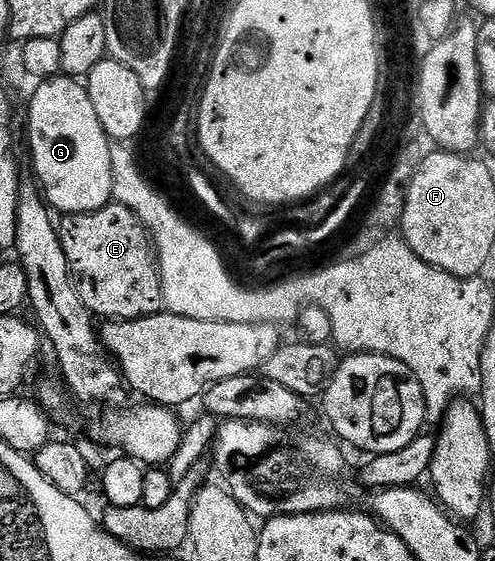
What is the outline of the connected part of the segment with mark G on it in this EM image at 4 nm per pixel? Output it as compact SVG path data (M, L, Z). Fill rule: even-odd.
M58 75L42 80L41 85L33 93L33 98L29 101L29 153L33 156L33 169L39 188L48 204L52 206L58 214L68 215L70 213L94 213L110 204L113 201L113 172L111 171L111 139L103 131L99 123L99 115L95 115L95 107L91 107L91 95L88 88L80 80Z

